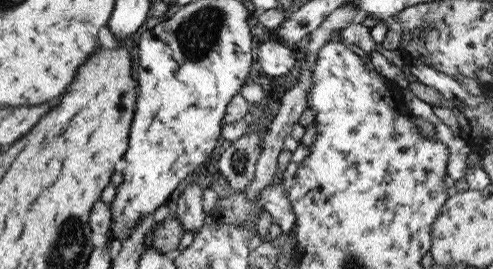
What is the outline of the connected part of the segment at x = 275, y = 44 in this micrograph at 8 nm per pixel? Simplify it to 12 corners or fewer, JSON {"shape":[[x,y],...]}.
{"shape":[[274,36],[261,43],[265,79],[296,72],[298,52]]}

